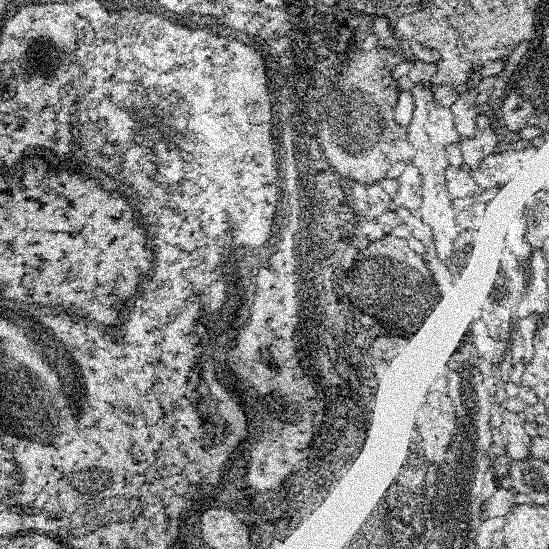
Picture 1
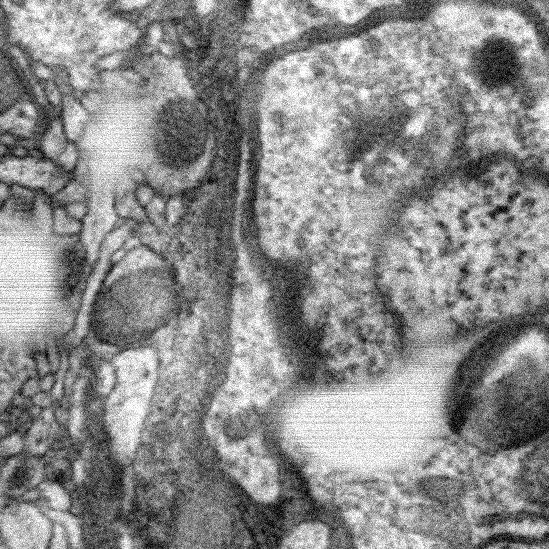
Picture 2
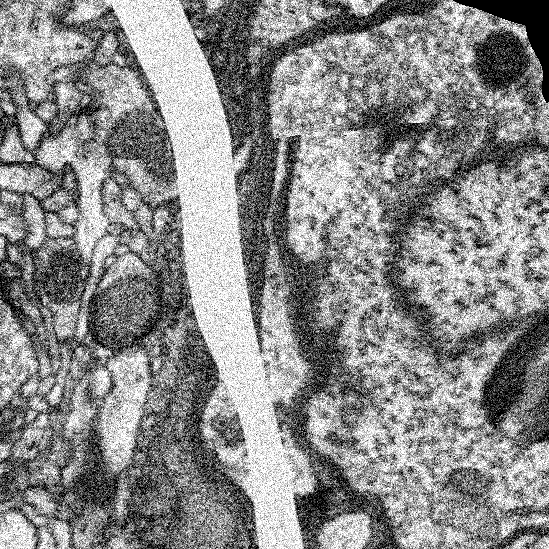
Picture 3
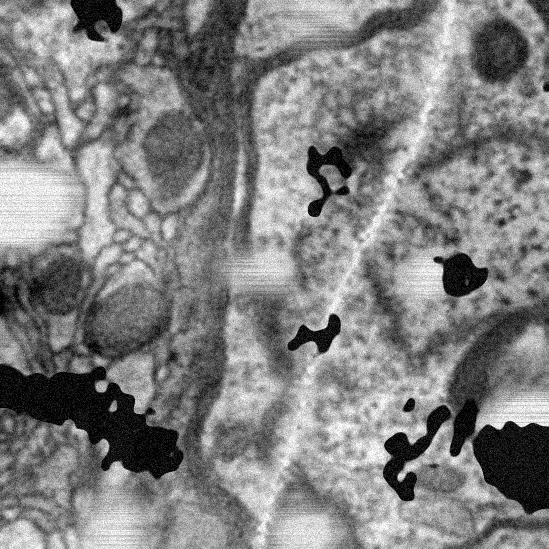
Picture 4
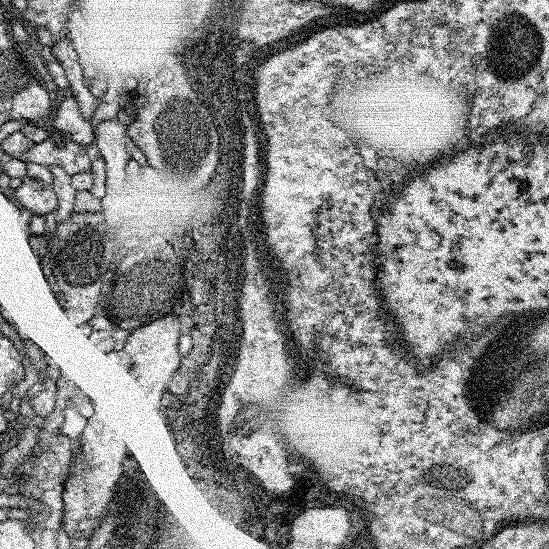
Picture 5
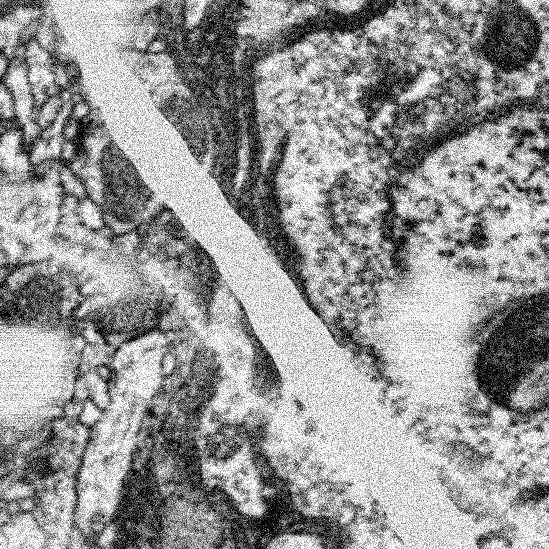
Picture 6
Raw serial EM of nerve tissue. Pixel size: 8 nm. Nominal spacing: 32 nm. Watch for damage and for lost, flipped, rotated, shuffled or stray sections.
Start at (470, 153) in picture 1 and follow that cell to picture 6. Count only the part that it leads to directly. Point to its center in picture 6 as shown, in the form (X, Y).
(7, 156)

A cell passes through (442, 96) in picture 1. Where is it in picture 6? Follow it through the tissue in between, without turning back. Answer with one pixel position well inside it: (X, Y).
(46, 116)

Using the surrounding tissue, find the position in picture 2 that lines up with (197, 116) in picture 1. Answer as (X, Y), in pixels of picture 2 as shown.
(332, 128)

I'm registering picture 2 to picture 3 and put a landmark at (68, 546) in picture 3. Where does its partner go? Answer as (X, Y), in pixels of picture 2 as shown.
(80, 540)

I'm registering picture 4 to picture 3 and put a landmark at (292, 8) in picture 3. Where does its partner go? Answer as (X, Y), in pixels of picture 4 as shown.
(275, 26)

